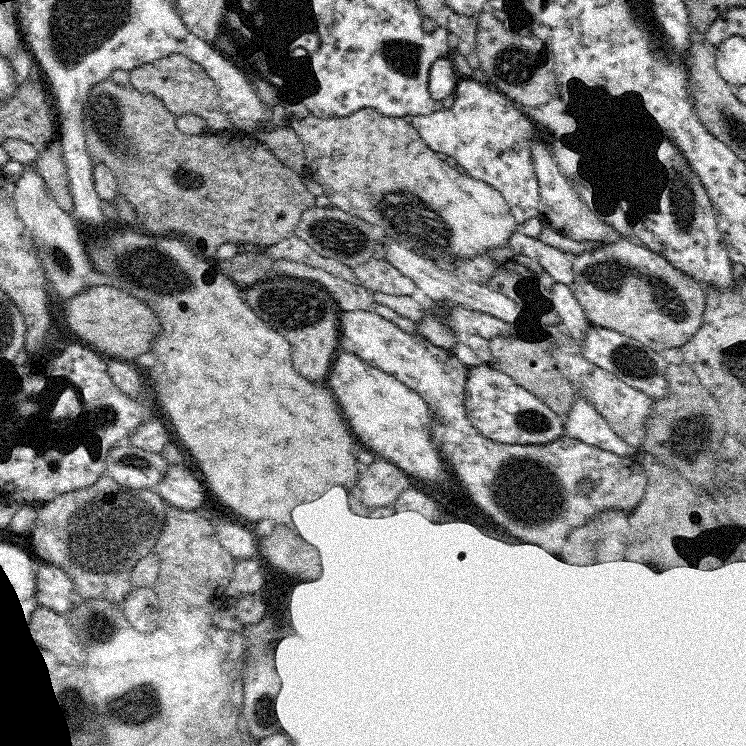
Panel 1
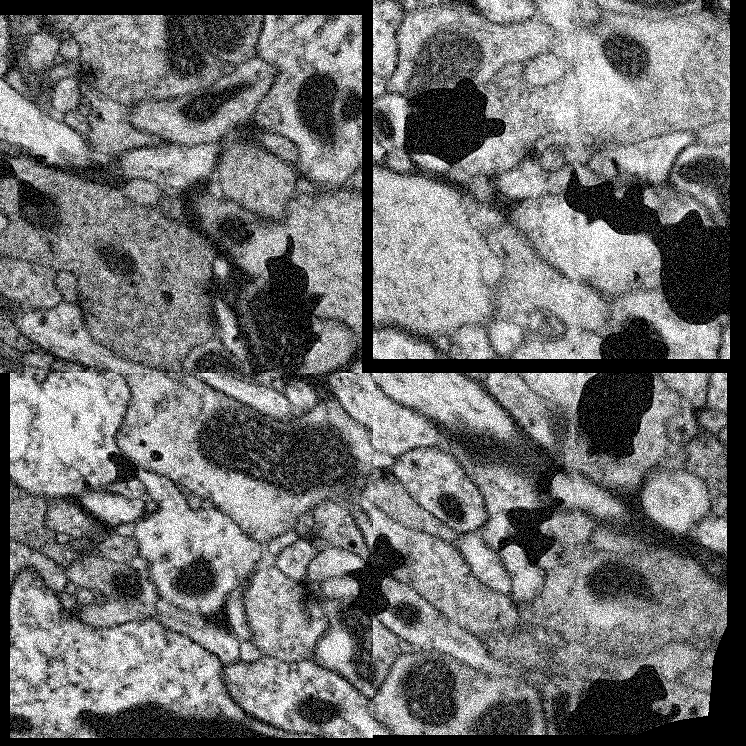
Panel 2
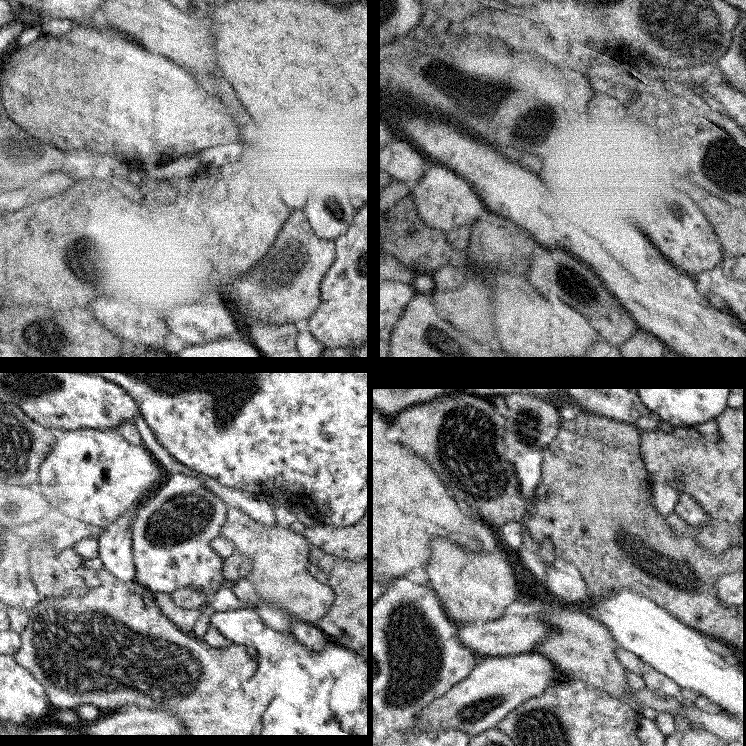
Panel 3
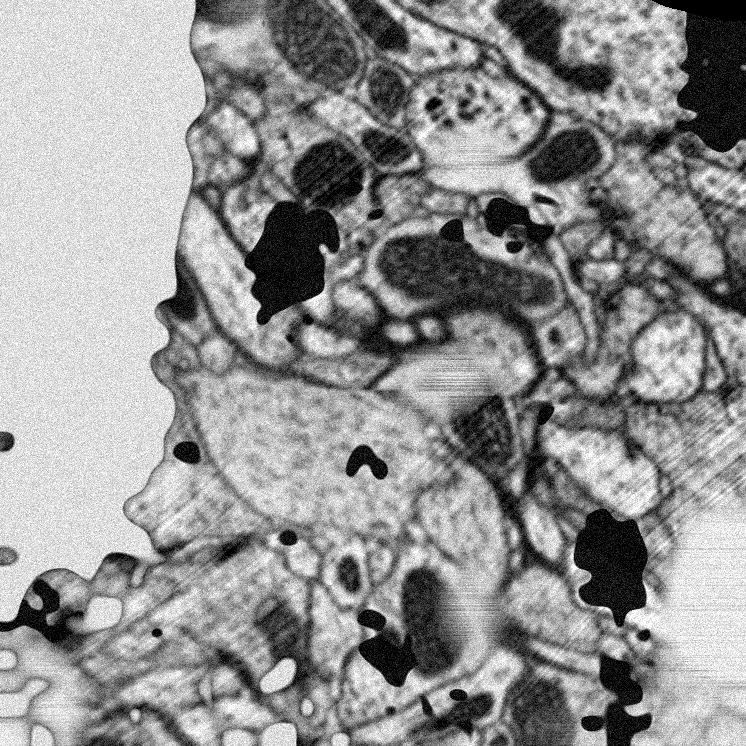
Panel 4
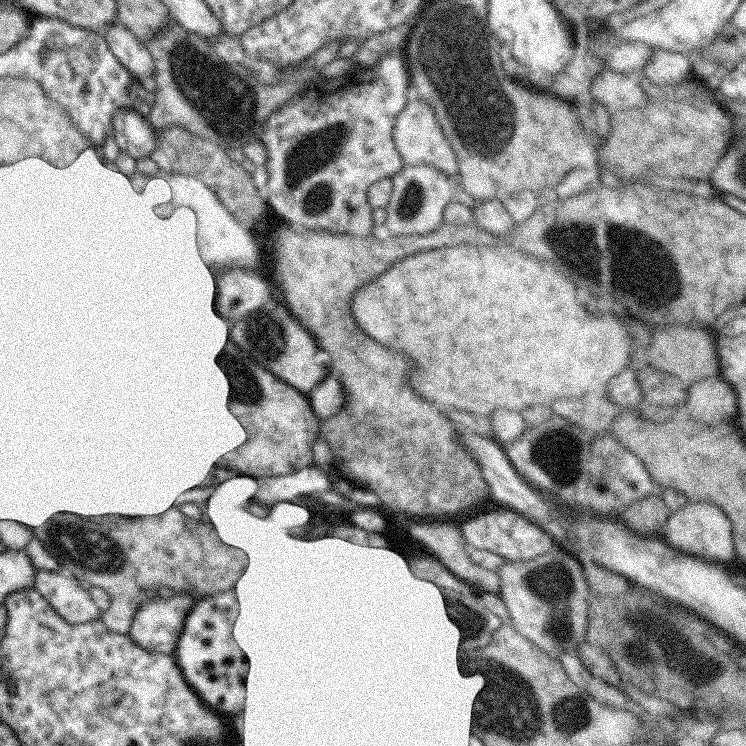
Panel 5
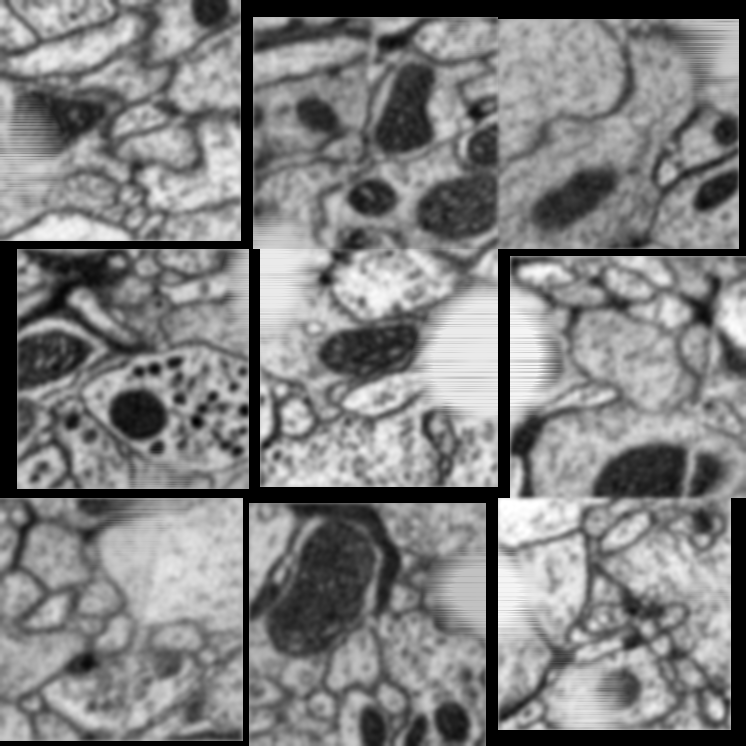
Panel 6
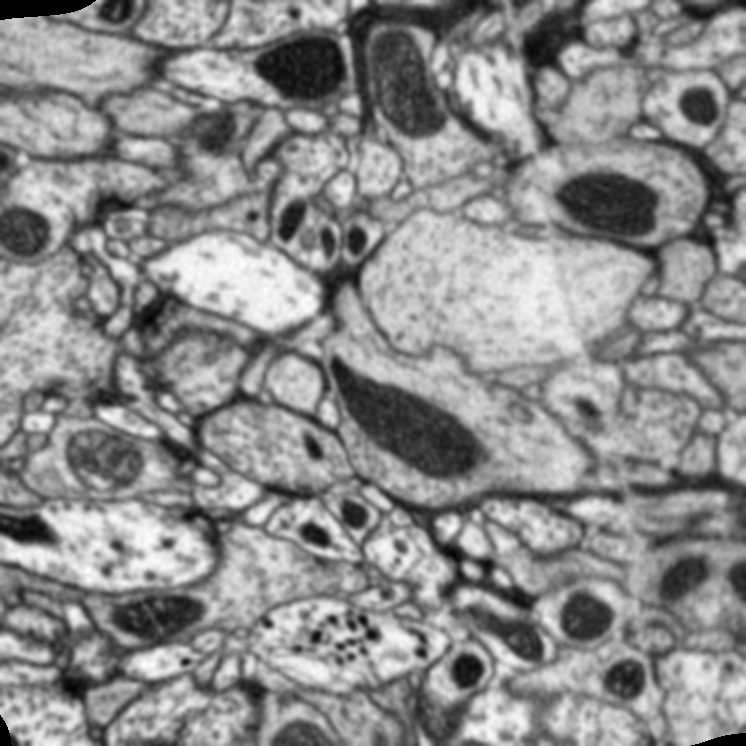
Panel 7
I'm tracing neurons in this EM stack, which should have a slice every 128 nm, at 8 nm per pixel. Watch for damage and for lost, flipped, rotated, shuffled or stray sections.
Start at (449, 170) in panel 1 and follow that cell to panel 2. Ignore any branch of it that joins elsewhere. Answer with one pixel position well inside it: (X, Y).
(262, 473)

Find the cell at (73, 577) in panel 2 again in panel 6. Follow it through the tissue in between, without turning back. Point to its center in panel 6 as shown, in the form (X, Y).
(300, 336)

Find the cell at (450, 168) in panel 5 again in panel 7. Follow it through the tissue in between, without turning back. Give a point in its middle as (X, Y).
(378, 171)

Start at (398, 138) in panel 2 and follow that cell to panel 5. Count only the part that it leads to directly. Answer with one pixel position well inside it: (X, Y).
(421, 192)

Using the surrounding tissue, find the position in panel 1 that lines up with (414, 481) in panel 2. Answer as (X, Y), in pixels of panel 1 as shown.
(504, 395)

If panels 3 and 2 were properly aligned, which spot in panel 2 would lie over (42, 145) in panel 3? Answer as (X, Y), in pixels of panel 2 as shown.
(685, 185)

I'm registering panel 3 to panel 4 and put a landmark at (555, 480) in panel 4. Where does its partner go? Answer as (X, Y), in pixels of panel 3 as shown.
(557, 505)

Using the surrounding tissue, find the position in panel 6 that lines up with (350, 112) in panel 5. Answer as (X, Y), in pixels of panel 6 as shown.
(423, 620)

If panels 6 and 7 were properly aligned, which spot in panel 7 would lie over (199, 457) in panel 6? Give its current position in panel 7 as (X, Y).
(340, 684)

